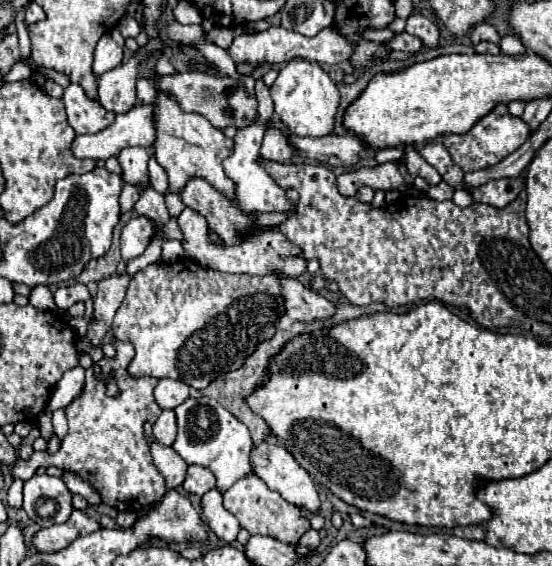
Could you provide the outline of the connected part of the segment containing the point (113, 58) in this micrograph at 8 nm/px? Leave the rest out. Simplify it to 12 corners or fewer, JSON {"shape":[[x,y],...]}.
{"shape":[[115,27],[95,47],[95,75],[121,65],[123,37]]}

